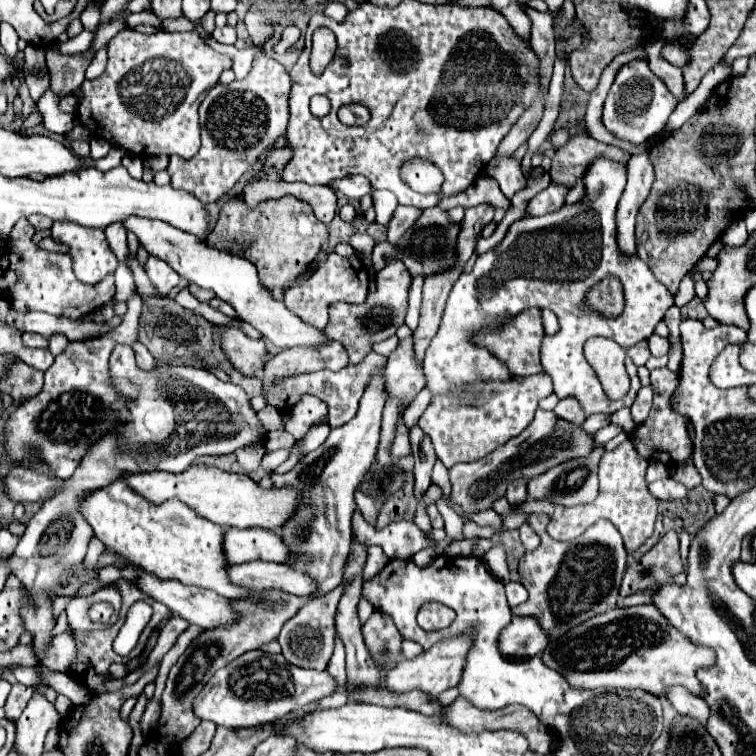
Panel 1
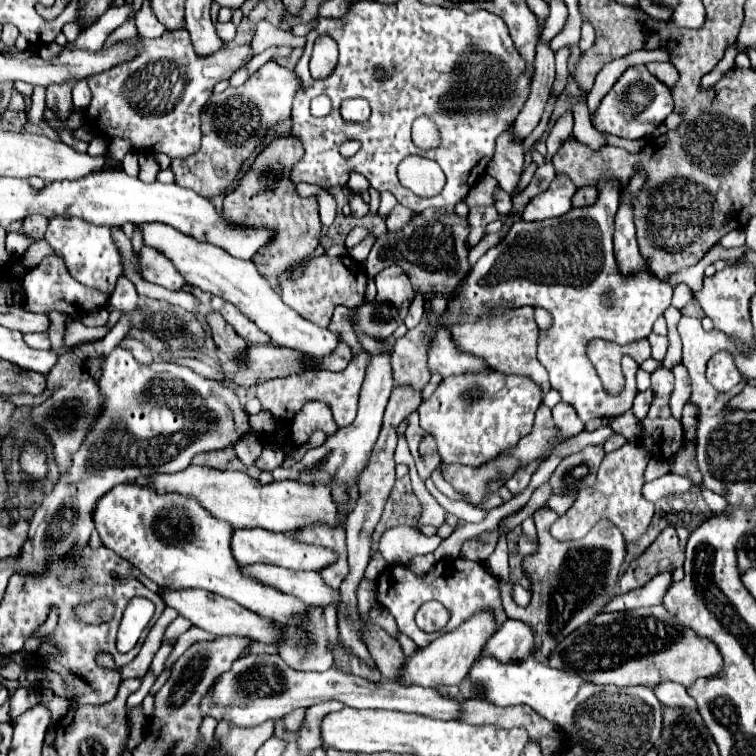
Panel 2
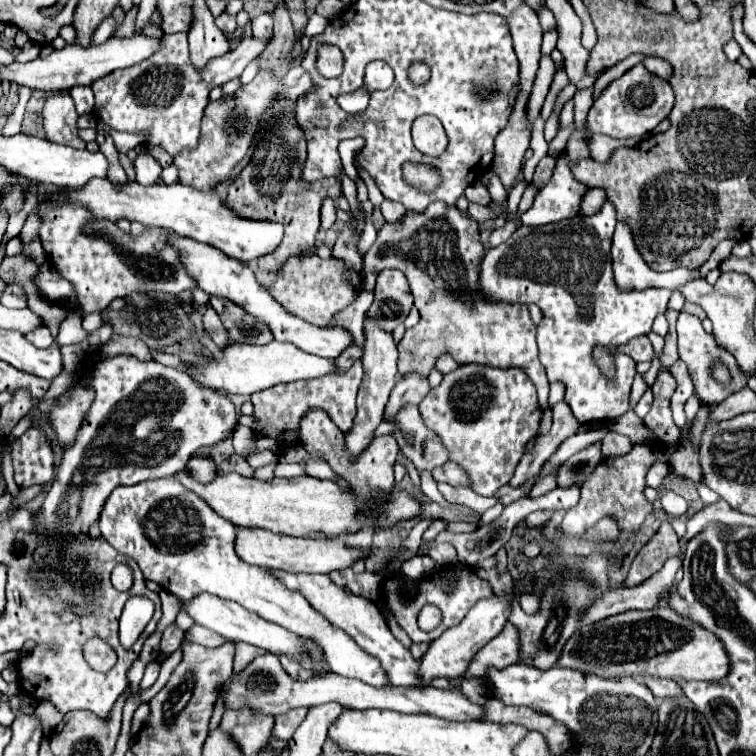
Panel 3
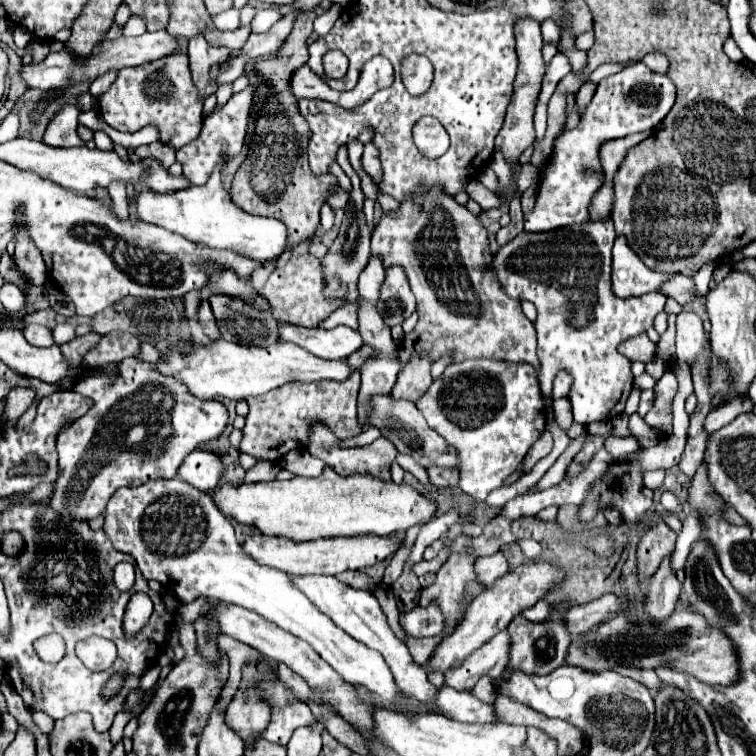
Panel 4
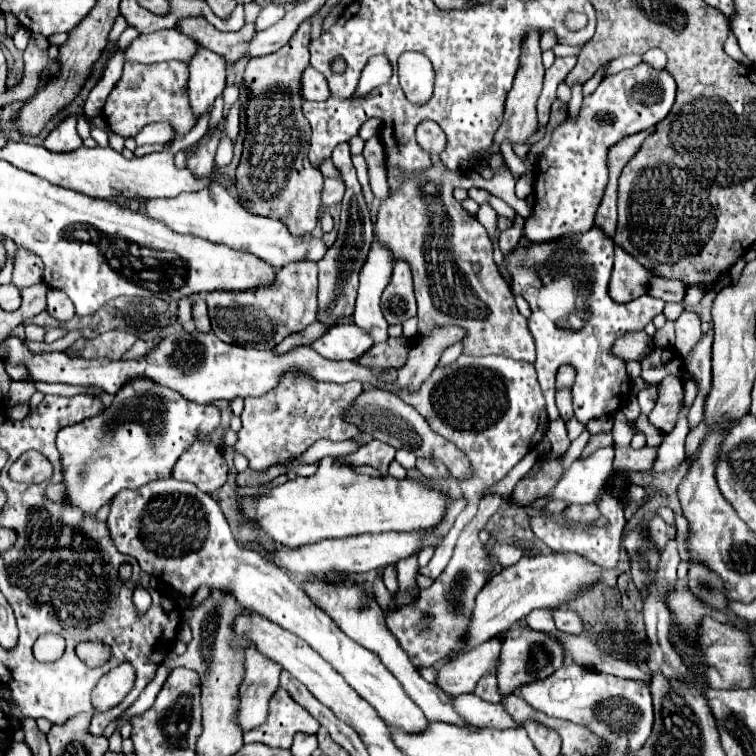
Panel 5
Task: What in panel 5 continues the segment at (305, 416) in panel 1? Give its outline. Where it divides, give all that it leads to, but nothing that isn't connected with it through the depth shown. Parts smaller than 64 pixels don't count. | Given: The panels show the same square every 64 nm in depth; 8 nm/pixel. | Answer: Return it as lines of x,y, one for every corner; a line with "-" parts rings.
368,442
366,446
362,446
360,450
344,456
344,458
338,458
338,460
344,460
346,466
350,468
356,468
356,466
372,466
376,470
380,470
384,476
388,474
388,464
394,460
394,448
390,444
384,444
384,442

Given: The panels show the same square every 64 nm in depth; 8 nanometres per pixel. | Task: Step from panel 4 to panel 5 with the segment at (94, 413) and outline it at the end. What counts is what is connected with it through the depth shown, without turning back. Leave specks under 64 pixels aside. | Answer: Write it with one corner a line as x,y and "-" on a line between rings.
132,380
128,382
116,396
110,408
104,414
88,418
80,424
62,428
58,432
58,450
62,456
62,470
64,470
64,484
66,484
66,502
80,508
86,514
96,514
106,502
116,496
116,492
124,488
140,488
150,480
170,478
172,466
180,458
180,454
198,438
208,436
220,426
220,410
212,404
196,404
184,400
180,394
154,384
152,380

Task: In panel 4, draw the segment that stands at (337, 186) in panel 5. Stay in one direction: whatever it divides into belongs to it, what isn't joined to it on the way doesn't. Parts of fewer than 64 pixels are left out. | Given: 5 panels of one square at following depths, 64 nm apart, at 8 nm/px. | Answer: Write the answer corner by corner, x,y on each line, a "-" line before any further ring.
339,187
334,193
332,193
326,200
326,202
333,209
345,208
348,203
348,193

